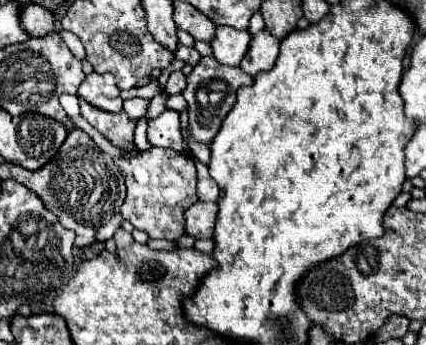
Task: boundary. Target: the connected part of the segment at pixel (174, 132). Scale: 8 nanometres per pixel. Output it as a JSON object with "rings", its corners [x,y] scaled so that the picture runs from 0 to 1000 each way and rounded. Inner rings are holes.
{"rings":[[[387,316],[373,339],[350,345],[350,409],[364,426],[406,426],[411,438],[425,438],[444,449],[444,426],[434,420],[420,374],[420,322]]]}

